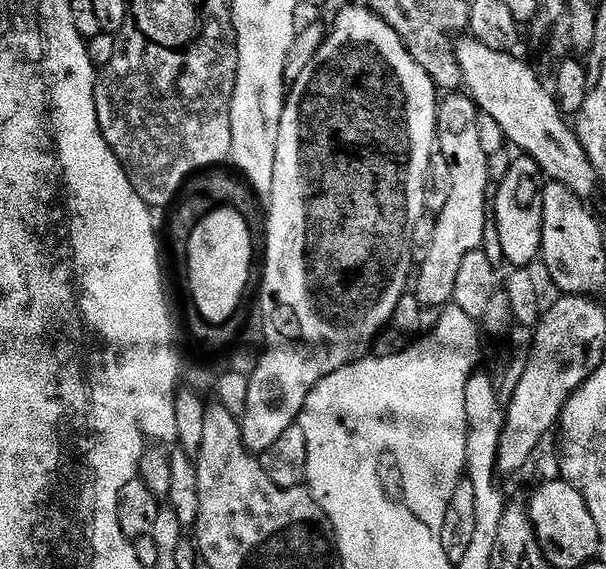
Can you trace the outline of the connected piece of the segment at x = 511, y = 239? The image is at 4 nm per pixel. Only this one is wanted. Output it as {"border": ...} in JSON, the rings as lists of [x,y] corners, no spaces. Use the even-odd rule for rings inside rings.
{"border":[[[524,155],[518,156],[496,189],[491,201],[491,217],[498,229],[505,260],[513,267],[529,267],[533,260],[536,262],[541,256],[543,174],[539,163]]]}

